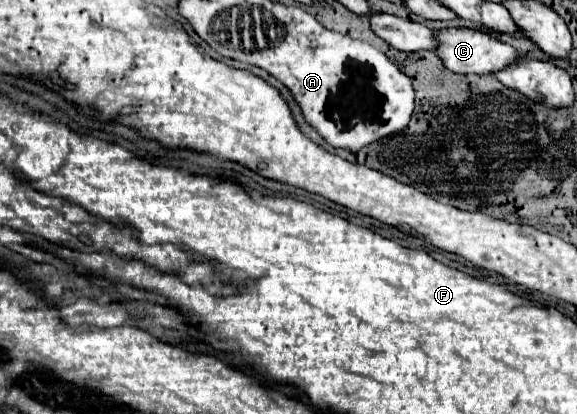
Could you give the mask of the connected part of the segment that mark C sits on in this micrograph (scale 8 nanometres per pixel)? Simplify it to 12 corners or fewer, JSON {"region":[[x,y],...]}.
{"region":[[439,29],[437,57],[453,73],[495,73],[517,61],[501,39]]}

